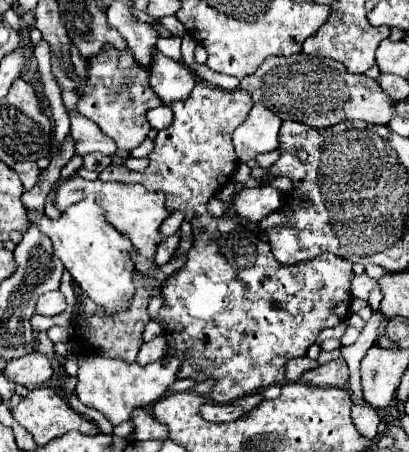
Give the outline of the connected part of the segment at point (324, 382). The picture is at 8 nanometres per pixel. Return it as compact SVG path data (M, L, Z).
M330 361L326 365L320 365L318 369L302 373L302 383L312 383L316 387L344 387L348 383L348 367L346 361Z

